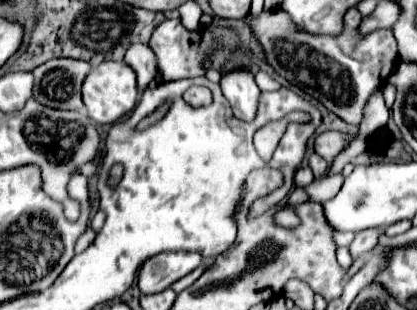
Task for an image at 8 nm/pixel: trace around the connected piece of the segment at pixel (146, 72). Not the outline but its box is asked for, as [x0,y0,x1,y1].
[124,43,156,89]

